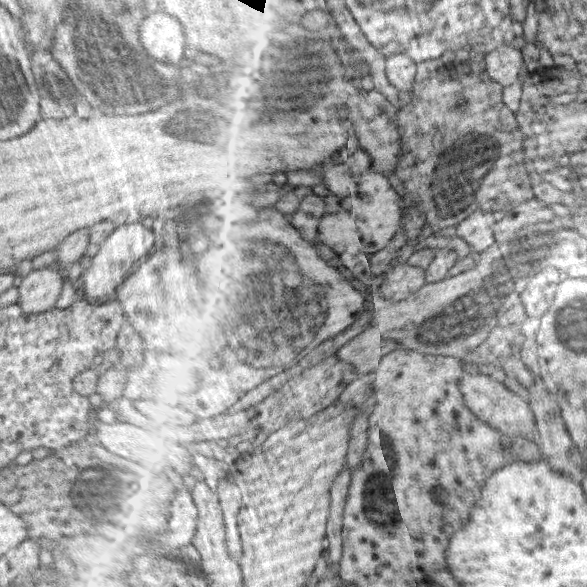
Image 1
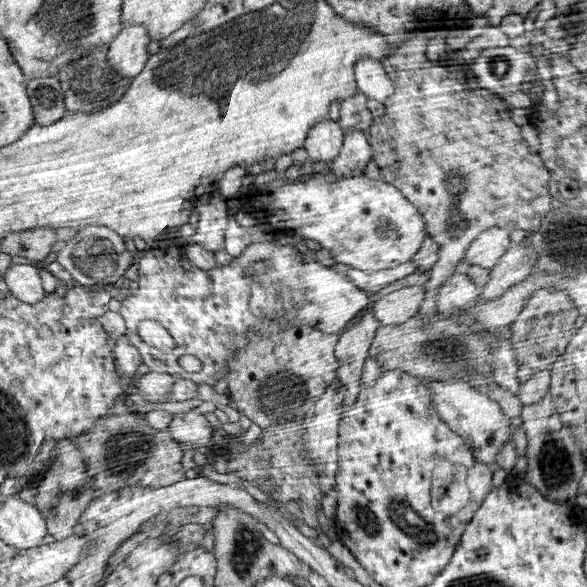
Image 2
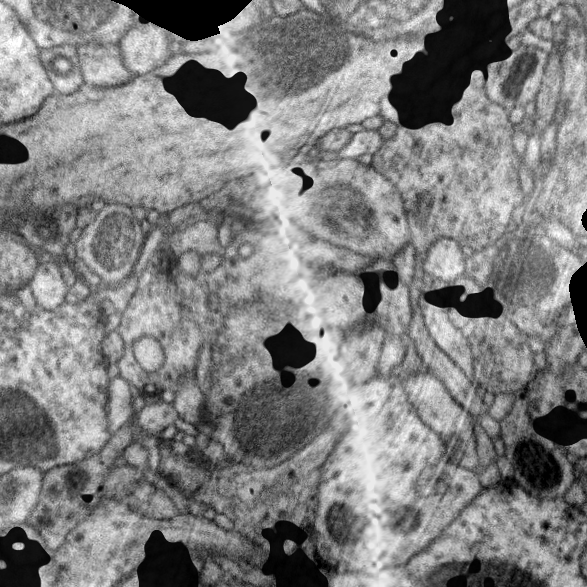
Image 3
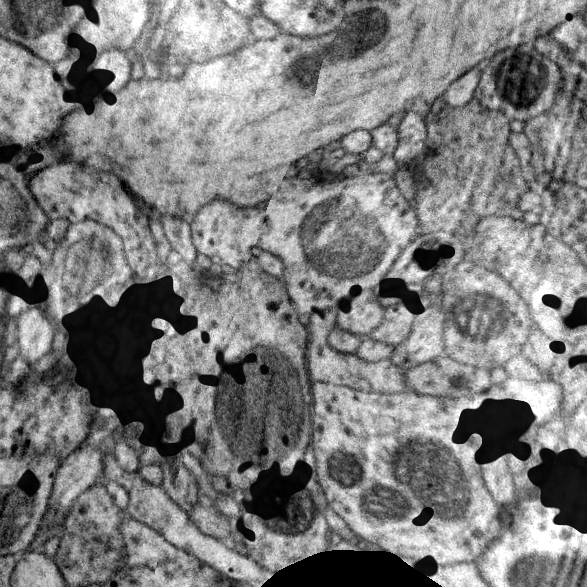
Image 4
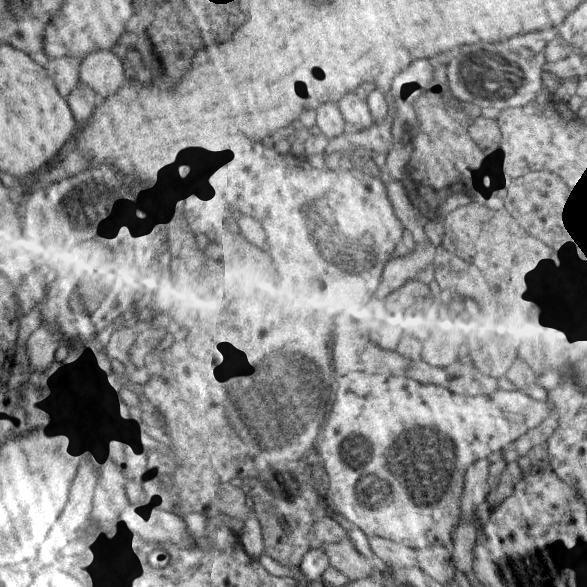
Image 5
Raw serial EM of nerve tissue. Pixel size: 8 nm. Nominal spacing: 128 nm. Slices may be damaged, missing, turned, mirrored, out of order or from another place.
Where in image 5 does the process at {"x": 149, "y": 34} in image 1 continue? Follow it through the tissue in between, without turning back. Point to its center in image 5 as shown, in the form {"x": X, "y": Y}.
{"x": 103, "y": 73}

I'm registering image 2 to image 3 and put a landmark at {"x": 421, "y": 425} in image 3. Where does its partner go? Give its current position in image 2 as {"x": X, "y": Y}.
{"x": 425, "y": 420}

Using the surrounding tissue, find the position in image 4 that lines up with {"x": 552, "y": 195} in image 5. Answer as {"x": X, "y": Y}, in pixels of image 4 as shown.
{"x": 582, "y": 214}

